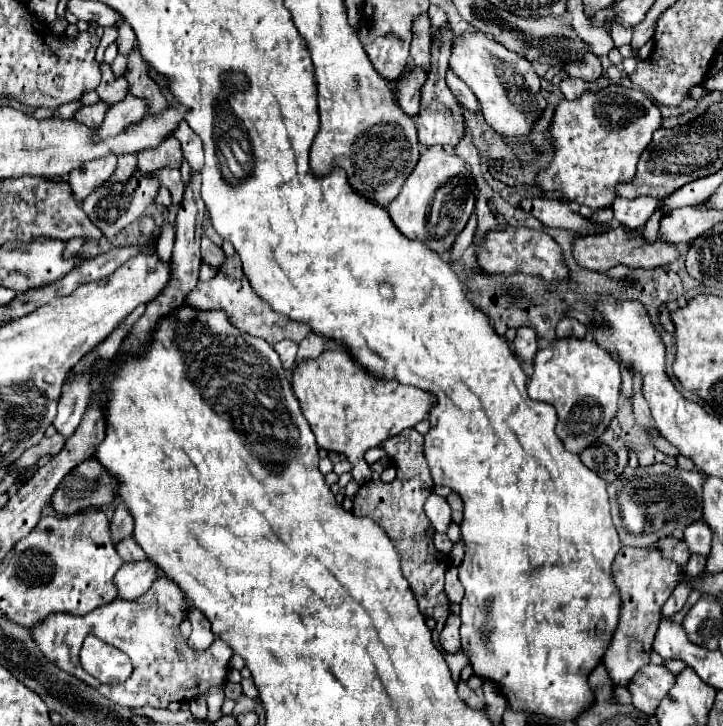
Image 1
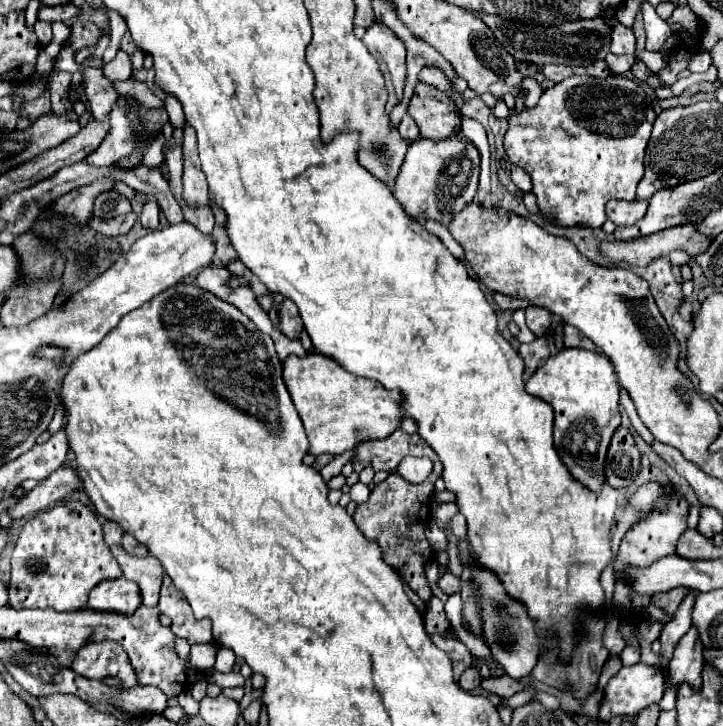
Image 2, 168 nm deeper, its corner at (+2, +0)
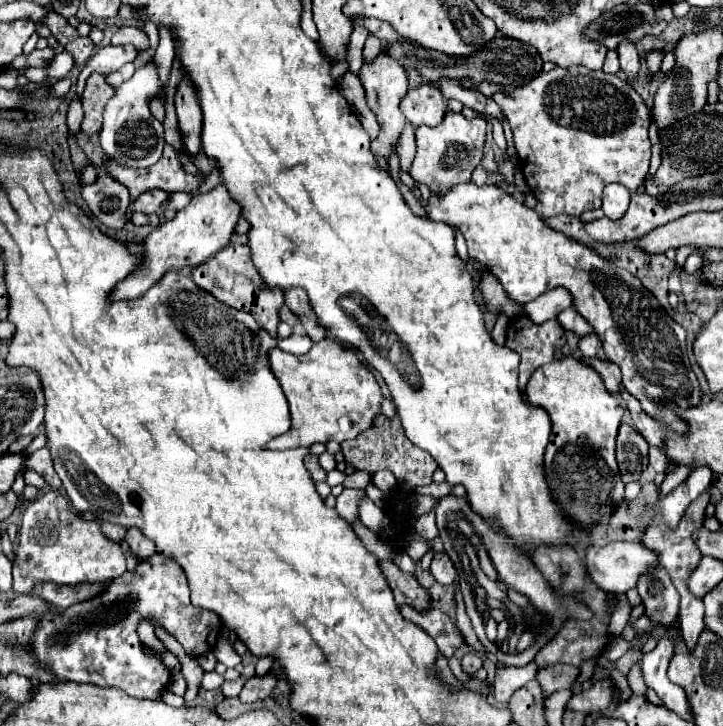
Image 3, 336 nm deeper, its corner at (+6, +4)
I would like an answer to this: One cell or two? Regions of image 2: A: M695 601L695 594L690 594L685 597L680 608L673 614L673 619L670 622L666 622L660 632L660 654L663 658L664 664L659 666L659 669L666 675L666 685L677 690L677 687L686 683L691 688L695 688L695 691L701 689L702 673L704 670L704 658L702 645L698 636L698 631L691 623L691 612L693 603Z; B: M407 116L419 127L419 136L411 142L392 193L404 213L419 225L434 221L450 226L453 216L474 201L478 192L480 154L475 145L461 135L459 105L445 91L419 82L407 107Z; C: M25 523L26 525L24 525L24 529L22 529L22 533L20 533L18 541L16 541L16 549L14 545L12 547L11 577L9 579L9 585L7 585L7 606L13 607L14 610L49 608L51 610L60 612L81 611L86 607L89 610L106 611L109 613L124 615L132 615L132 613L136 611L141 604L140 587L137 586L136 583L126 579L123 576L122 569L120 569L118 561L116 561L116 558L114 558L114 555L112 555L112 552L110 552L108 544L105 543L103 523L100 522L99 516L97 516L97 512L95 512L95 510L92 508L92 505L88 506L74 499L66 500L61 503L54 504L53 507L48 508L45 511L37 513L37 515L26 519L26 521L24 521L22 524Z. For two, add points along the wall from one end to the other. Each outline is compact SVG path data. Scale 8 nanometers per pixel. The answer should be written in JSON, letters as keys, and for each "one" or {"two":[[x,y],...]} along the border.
{"A":{"two":[[693,626],[675,644],[671,658],[668,661],[666,674]]},"B":{"two":[[460,135],[456,133],[439,140],[419,137]]},"C":{"two":[[123,576],[106,578],[99,582],[88,593],[86,606]]}}

